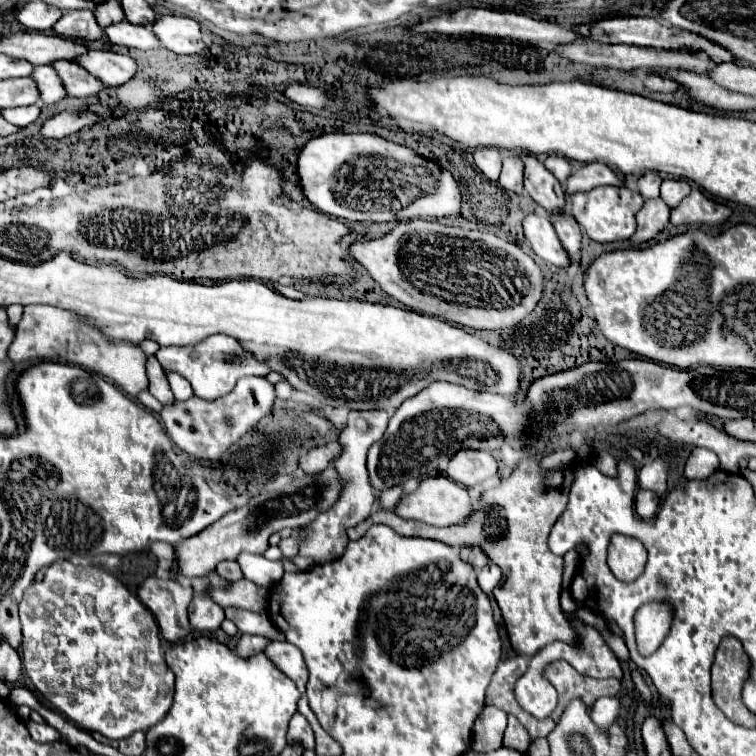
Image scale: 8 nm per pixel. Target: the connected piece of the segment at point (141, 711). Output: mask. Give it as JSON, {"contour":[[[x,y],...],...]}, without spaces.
{"contour":[[[69,561],[49,565],[45,577],[25,589],[19,603],[19,617],[23,625],[21,655],[27,677],[79,729],[97,731],[109,739],[123,739],[157,725],[171,709],[175,679],[165,663],[159,625],[151,611],[103,567],[77,567]]]}

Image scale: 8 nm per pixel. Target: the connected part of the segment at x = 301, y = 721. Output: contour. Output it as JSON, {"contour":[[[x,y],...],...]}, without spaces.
{"contour":[[[295,713],[291,723],[289,723],[289,731],[287,731],[287,745],[299,743],[303,745],[303,749],[313,749],[315,747],[315,737],[313,737],[313,729],[307,723],[307,719],[301,713]]]}

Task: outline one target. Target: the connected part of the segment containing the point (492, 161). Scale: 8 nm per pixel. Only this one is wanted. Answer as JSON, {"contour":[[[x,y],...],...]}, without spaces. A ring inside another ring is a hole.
{"contour":[[[481,147],[481,149],[475,149],[473,151],[473,157],[475,157],[475,163],[477,167],[483,171],[483,175],[491,181],[497,181],[499,173],[501,173],[501,157],[499,157],[499,151],[493,149],[493,147]]]}

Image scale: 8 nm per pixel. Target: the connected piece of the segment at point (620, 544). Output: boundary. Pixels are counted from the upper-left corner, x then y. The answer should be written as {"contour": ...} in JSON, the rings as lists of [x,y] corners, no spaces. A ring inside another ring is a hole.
{"contour":[[[613,535],[609,543],[607,565],[620,581],[633,581],[635,573],[643,573],[647,563],[647,549],[639,539]]]}

